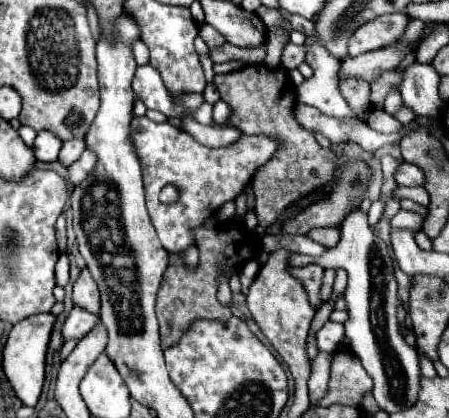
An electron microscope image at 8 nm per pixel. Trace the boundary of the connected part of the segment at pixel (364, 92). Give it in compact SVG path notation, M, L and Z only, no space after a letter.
M353 76L341 78L339 80L339 92L347 100L347 104L355 110L355 114L359 114L361 120L367 120L367 116L371 112L369 84L365 80L359 80L359 78L353 78Z

